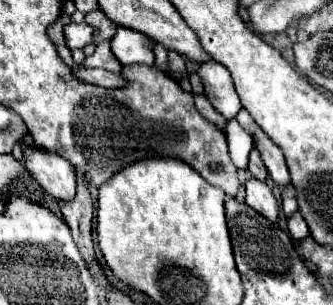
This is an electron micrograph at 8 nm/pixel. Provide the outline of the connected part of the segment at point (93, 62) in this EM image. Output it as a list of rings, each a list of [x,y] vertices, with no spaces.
[[[104,39],[102,43],[98,43],[96,51],[90,57],[86,57],[80,63],[80,67],[84,67],[84,69],[98,69],[100,67],[100,69],[108,69],[108,71],[120,71],[120,65],[116,63],[116,57],[110,51],[110,39]]]

